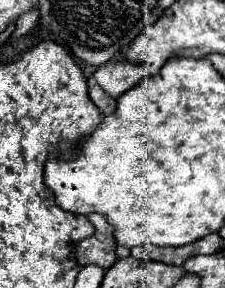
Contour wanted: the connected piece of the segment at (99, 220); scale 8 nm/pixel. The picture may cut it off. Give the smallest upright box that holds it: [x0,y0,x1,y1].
[75,214,117,270]

